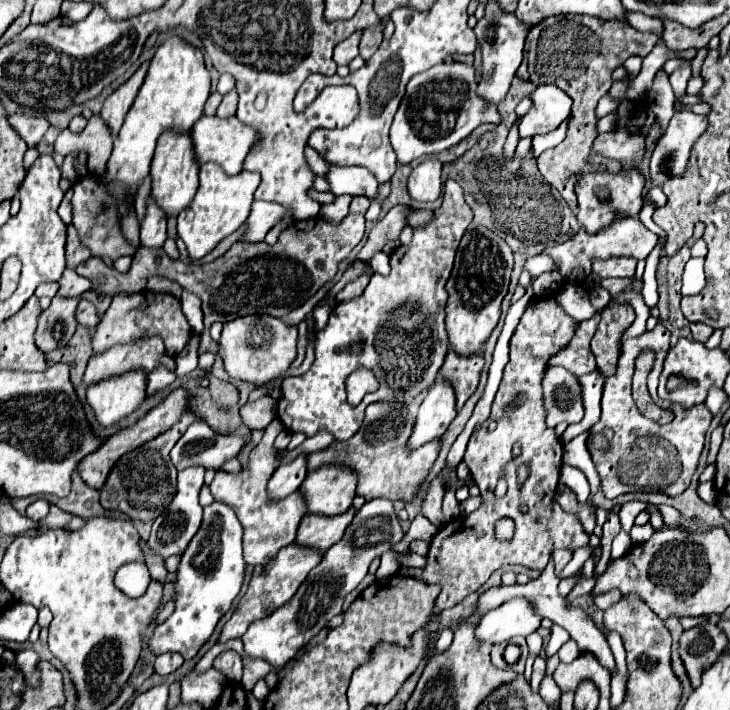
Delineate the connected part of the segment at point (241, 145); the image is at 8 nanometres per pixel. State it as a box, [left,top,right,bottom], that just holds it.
[190,117,258,175]

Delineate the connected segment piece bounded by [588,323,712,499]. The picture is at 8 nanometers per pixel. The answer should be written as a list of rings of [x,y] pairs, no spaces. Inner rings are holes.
[[[662,323],[656,325],[652,331],[644,331],[634,339],[626,339],[622,343],[622,357],[618,361],[618,371],[604,383],[600,421],[590,429],[588,449],[600,475],[606,499],[614,499],[622,493],[632,491],[680,495],[690,487],[692,475],[696,473],[698,459],[704,449],[704,435],[712,423],[712,413],[706,409],[706,405],[684,409],[670,401],[666,403],[658,397],[656,393],[658,375],[662,371],[662,361],[668,353],[668,347],[670,347],[670,331]],[[644,349],[652,349],[656,353],[656,361],[650,371],[650,395],[660,407],[674,411],[674,421],[668,425],[650,423],[650,419],[640,415],[632,399],[630,383],[634,373],[634,361]]]

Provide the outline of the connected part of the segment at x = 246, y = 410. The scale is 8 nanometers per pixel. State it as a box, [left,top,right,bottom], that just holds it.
[240,397,276,429]

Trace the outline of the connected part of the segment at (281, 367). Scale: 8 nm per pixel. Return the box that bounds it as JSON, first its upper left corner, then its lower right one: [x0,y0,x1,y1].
[218,315,296,385]

